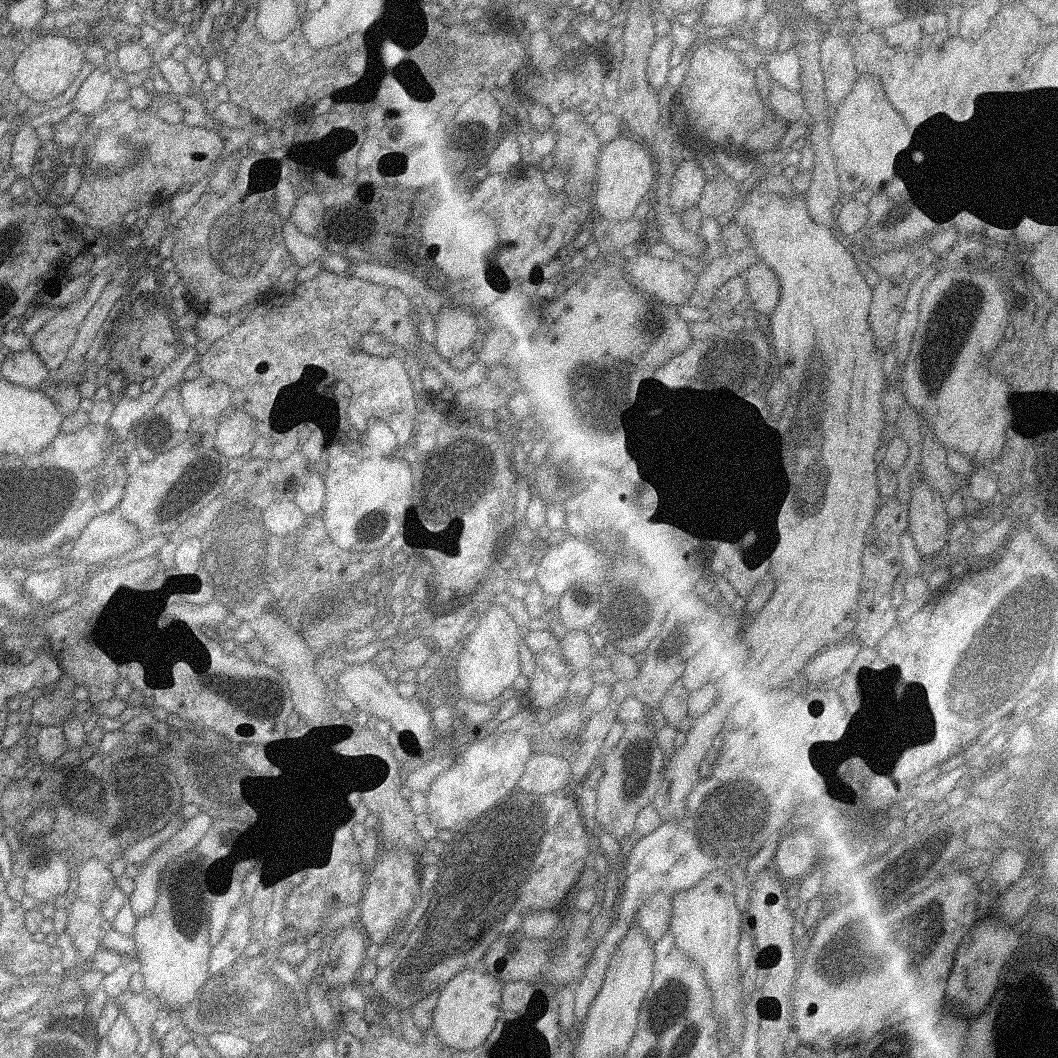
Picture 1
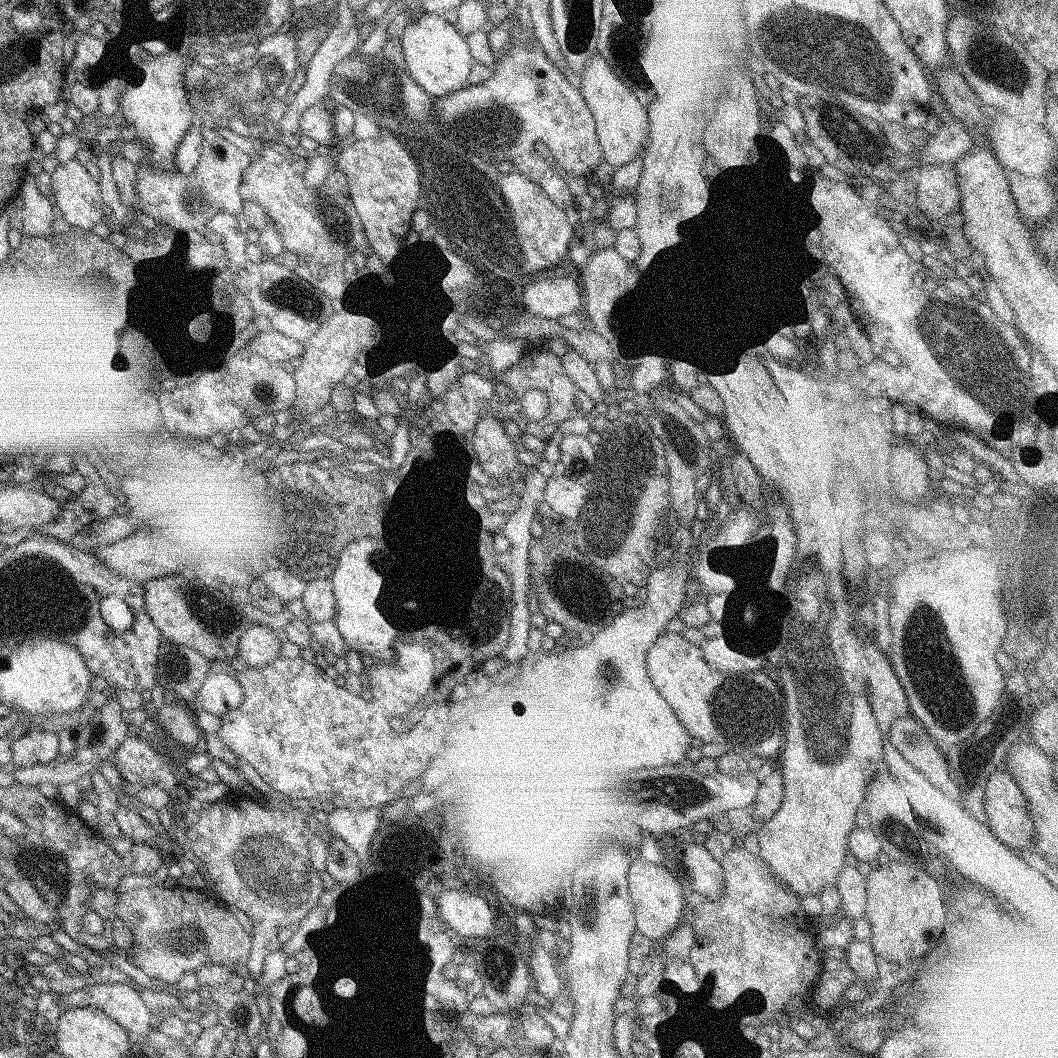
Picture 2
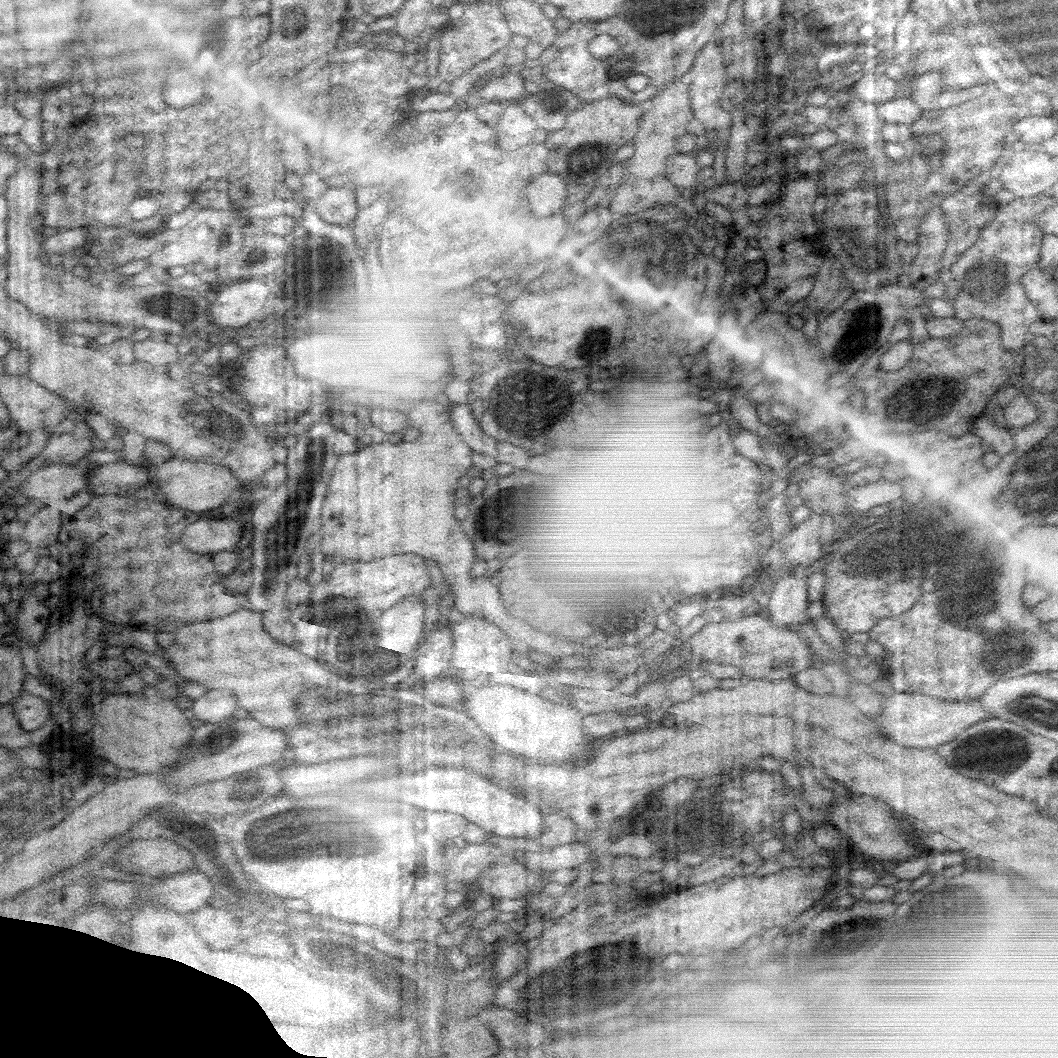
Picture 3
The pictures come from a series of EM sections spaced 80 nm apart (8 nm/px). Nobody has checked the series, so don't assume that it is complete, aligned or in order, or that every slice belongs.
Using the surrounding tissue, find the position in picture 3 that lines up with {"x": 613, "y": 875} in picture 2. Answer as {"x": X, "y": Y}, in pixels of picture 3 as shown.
{"x": 228, "y": 452}

